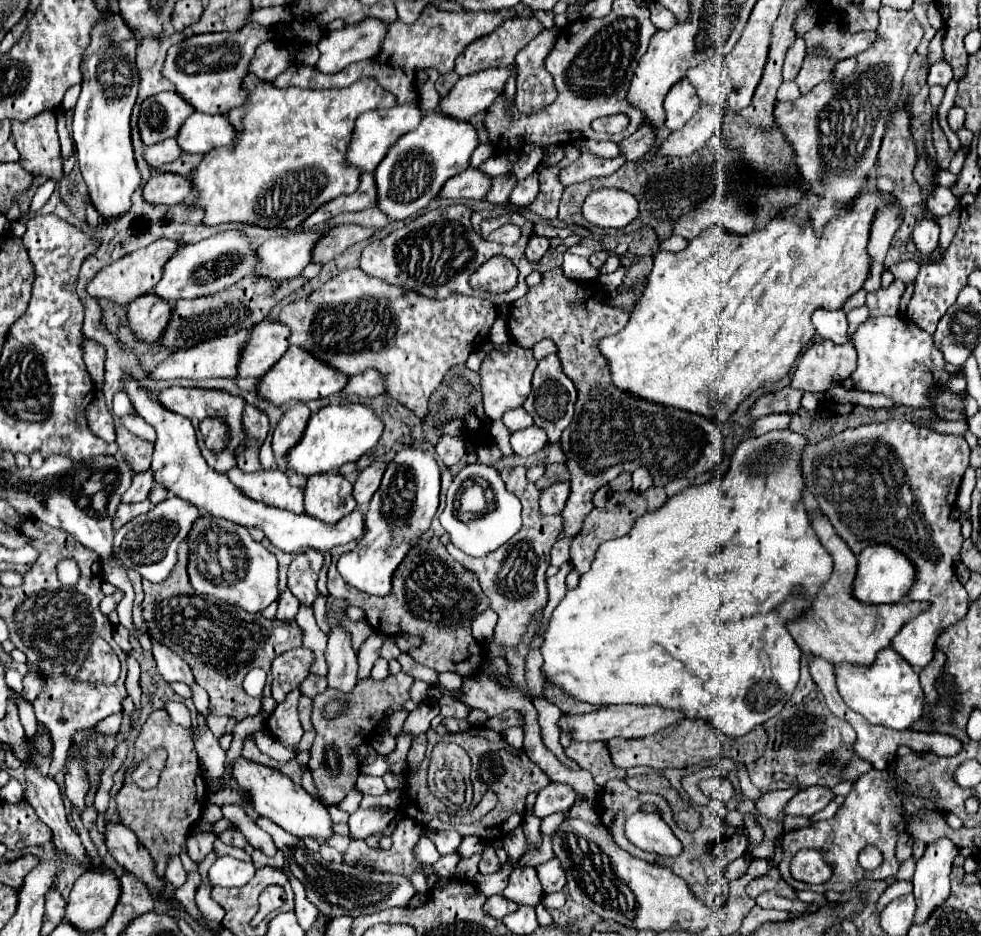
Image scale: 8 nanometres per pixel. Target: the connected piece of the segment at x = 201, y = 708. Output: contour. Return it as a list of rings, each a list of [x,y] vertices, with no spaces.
[[[193,684],[190,687],[192,690],[192,700],[198,712],[200,712],[206,719],[209,715],[209,697],[207,692],[198,684]]]

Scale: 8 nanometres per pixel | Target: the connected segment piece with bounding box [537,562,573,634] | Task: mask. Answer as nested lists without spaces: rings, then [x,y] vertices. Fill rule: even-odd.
[[[565,562],[561,568],[559,568],[559,572],[555,574],[555,576],[551,576],[551,578],[547,578],[547,588],[549,588],[549,602],[547,602],[547,606],[545,606],[545,610],[543,610],[543,620],[541,620],[541,624],[539,624],[539,630],[537,630],[537,634],[541,632],[541,628],[545,628],[543,624],[545,624],[545,620],[551,616],[551,610],[559,604],[559,600],[567,594],[567,584],[565,584],[565,578],[567,578],[567,574],[573,570],[573,564],[571,562]]]

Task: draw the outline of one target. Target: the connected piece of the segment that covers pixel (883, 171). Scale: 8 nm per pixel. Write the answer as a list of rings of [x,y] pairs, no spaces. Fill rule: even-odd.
[[[899,110],[893,114],[891,122],[889,122],[889,132],[885,134],[883,142],[881,142],[881,150],[879,150],[879,160],[875,166],[875,188],[881,194],[889,194],[891,198],[895,198],[895,202],[901,208],[909,208],[921,202],[919,196],[919,184],[913,178],[913,166],[917,160],[915,154],[915,144],[913,144],[913,136],[911,136],[911,118],[909,118],[909,110]]]

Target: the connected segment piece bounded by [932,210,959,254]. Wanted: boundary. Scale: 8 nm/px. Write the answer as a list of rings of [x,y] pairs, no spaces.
[[[955,210],[955,212],[949,214],[949,216],[932,214],[939,226],[941,226],[941,236],[939,236],[939,246],[937,246],[937,250],[939,250],[941,254],[945,254],[945,250],[949,248],[949,242],[953,240],[953,234],[957,232],[957,226],[959,226],[959,210]]]

